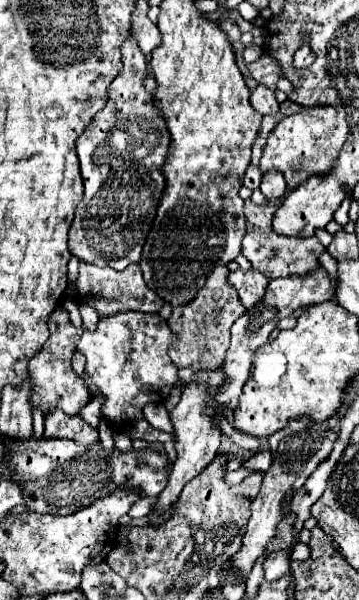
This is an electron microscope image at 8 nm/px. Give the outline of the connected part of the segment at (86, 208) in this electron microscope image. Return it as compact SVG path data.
M133 37L125 41L121 53L123 69L109 85L109 99L105 107L93 117L93 121L77 139L77 155L81 161L85 197L77 205L77 213L69 229L69 251L79 261L87 261L99 267L111 267L115 271L123 271L127 265L139 263L141 259L141 249L151 231L151 223L157 215L157 207L165 191L165 177L161 167L169 155L171 141L167 121L163 119L161 109L157 109L155 99L143 87L143 79L147 77L147 57L143 55L139 43Z

